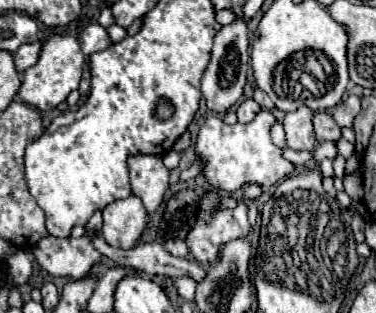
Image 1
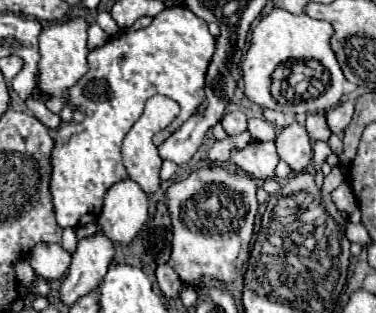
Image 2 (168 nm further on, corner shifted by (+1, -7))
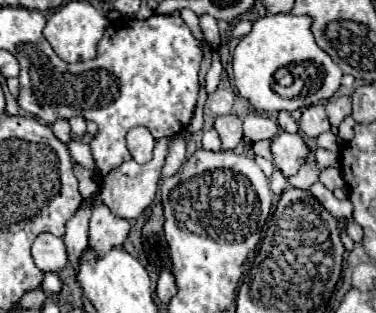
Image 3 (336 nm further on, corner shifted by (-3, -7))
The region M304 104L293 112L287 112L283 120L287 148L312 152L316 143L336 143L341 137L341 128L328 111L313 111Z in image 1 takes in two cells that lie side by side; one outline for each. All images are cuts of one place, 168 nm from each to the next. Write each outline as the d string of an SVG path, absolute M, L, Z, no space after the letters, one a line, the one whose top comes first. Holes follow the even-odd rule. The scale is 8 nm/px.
M304 104L293 112L287 112L283 120L287 148L296 151L312 152L315 149L316 136L312 117L314 115L313 108Z
M314 111L312 117L314 134L318 142L330 141L336 143L341 137L341 128L328 111Z

